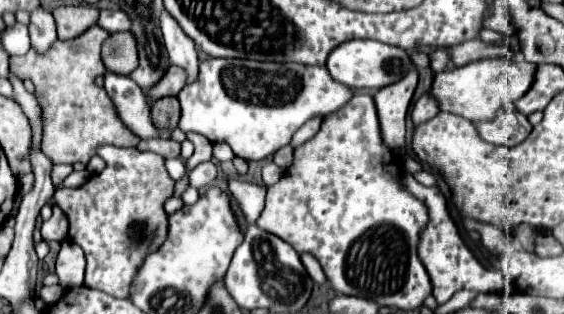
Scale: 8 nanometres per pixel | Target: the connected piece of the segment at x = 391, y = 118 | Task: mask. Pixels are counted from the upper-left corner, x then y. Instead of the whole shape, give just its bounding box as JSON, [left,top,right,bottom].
[373,71,417,149]

